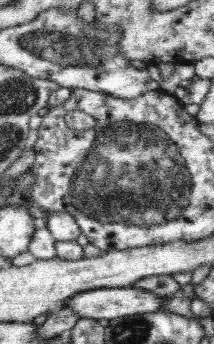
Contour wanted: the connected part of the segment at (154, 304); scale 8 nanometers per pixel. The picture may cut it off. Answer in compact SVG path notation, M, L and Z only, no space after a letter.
M97 288L97 290L89 290L85 292L78 292L77 296L73 296L65 308L79 313L81 318L91 318L93 320L107 319L108 321L115 318L122 318L123 316L134 316L135 314L145 314L147 312L157 312L163 310L163 300L167 298L157 297L154 292L147 292L143 289L131 288Z

